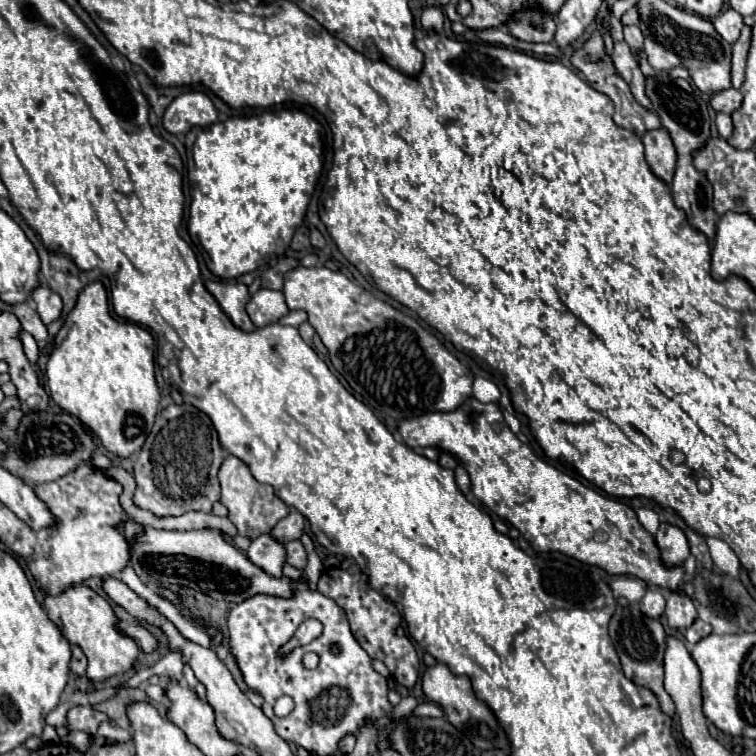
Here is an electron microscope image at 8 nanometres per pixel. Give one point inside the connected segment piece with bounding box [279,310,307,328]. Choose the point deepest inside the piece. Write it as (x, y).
(297, 318)

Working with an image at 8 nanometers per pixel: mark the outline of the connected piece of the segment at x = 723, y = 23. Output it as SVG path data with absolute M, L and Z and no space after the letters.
M729 8L729 10L721 12L717 18L713 18L713 24L715 24L717 32L719 32L729 44L733 44L733 42L739 38L739 34L741 34L743 18L741 18L741 14L737 14L735 10Z

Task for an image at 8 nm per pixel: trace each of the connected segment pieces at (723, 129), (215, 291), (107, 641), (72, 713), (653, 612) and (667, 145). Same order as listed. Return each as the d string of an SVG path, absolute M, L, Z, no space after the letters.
M719 112L717 118L715 118L715 124L717 124L717 130L723 138L729 138L731 132L733 132L733 122L731 122L731 116L725 114L725 112Z
M205 280L205 288L217 298L217 302L221 304L223 312L233 320L233 324L245 332L251 332L255 326L251 322L251 318L245 312L249 290L245 284L241 282L213 282L213 280Z
M79 584L79 586L67 588L57 598L47 596L45 610L47 610L47 616L61 628L61 634L65 636L65 640L69 644L77 644L85 652L85 656L89 660L87 678L91 682L105 682L105 680L109 680L117 674L125 674L133 668L137 654L139 654L137 642L117 630L117 616L113 612L113 608L109 606L109 602L105 598L101 598L91 588Z
M75 706L67 714L69 730L83 730L87 734L93 734L97 730L97 726L105 720L109 720L109 716L93 710L91 706Z
M647 590L645 592L645 596L641 598L641 602L639 602L639 608L641 608L641 612L645 614L645 616L649 616L649 618L659 618L661 614L663 614L663 610L665 610L665 598L657 592L657 590Z
M657 128L657 130L645 132L641 140L645 146L647 164L651 166L653 174L659 176L661 180L665 180L667 184L671 184L673 174L675 174L675 166L677 166L677 154L675 154L669 132Z

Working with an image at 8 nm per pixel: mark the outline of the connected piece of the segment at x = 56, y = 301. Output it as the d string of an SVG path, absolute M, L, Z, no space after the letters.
M39 286L37 290L33 290L31 300L35 302L37 314L43 320L43 324L49 326L53 320L57 320L61 316L61 310L63 310L61 298L53 290L49 290L47 286Z

